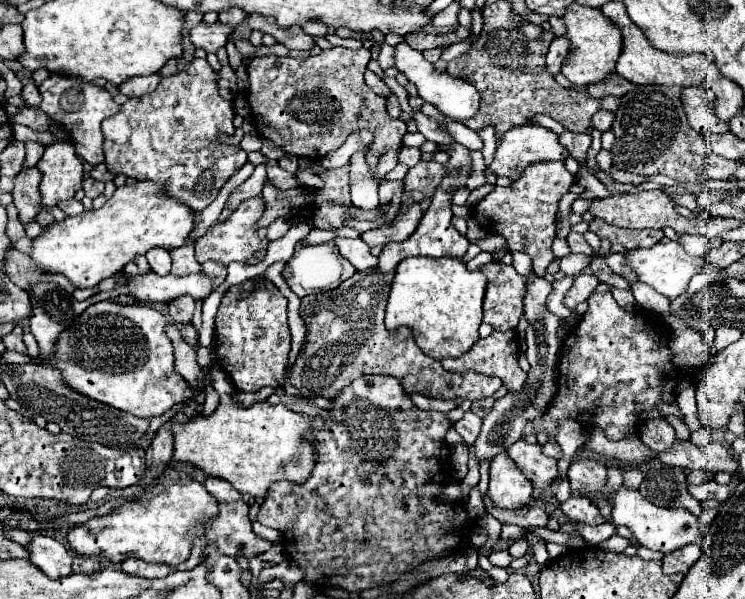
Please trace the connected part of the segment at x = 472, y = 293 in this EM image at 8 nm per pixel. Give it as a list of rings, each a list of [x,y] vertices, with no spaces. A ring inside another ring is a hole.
[[[408,257],[394,275],[386,307],[386,327],[390,333],[396,333],[398,327],[408,327],[416,345],[432,359],[460,357],[478,341],[484,289],[484,273],[468,271],[466,263],[456,263],[452,257]]]

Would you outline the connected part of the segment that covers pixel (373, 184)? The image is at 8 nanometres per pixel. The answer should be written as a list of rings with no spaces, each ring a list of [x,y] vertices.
[[[358,151],[350,157],[350,195],[352,205],[360,209],[376,209],[378,207],[378,181],[388,173],[388,169],[396,167],[398,151],[388,151],[380,157],[374,169],[368,167],[364,153]]]

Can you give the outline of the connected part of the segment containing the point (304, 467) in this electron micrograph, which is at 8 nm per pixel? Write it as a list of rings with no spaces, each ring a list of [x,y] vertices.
[[[230,393],[220,395],[220,405],[210,417],[198,415],[188,423],[174,423],[174,461],[188,463],[196,469],[202,469],[208,477],[218,477],[232,483],[234,489],[240,493],[248,493],[252,497],[264,497],[272,483],[276,481],[290,481],[290,483],[304,483],[314,469],[314,451],[312,443],[304,441],[304,429],[322,429],[324,423],[320,417],[308,417],[304,413],[288,411],[284,405],[268,405],[268,403],[254,403],[244,407],[232,401]]]

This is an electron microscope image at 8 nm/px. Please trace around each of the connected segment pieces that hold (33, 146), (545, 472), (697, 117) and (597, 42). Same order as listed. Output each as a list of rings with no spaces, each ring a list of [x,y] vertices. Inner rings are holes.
[[[28,141],[28,143],[26,143],[26,159],[24,159],[22,167],[34,167],[34,165],[40,161],[42,153],[44,153],[44,145]]]
[[[520,439],[514,445],[510,445],[506,451],[512,457],[512,461],[518,465],[518,469],[534,483],[534,487],[544,489],[558,477],[556,459],[546,457],[540,445],[530,445],[524,439]]]
[[[688,87],[682,89],[680,101],[684,103],[684,111],[688,117],[688,123],[692,129],[700,131],[702,135],[712,135],[712,133],[726,133],[728,125],[722,123],[716,113],[714,113],[714,97],[710,91],[702,87]]]
[[[572,3],[564,15],[566,21],[566,35],[572,41],[570,53],[562,65],[562,73],[566,75],[566,79],[572,85],[592,85],[592,83],[600,83],[606,81],[608,75],[616,73],[616,61],[622,53],[622,33],[620,29],[602,15],[600,9],[592,9],[592,7],[584,7],[578,3]]]

